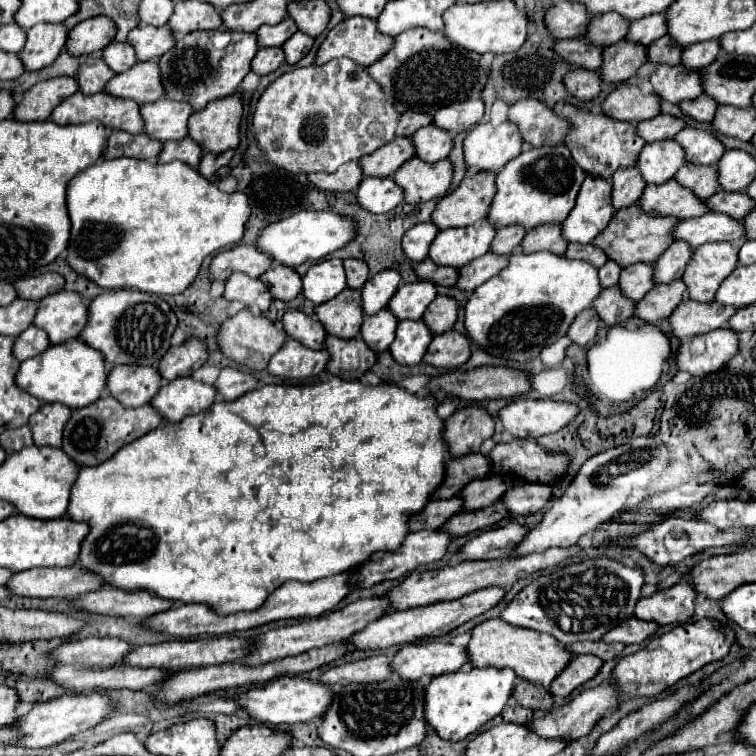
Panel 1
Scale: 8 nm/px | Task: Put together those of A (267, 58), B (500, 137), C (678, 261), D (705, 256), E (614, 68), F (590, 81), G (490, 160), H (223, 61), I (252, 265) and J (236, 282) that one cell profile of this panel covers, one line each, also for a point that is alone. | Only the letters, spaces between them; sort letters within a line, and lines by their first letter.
A
B G
C
D
E
F
H
I
J

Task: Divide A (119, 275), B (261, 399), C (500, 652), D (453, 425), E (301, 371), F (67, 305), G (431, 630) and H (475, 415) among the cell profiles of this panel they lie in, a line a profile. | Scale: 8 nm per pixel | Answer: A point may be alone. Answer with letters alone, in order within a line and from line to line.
A
B
C
D H
E
F
G

